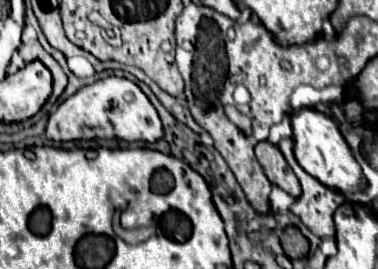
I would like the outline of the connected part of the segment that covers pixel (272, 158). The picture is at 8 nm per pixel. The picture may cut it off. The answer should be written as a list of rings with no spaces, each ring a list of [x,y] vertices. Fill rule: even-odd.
[[[260,142],[256,146],[256,158],[258,158],[260,166],[264,168],[266,178],[272,184],[280,186],[292,198],[300,196],[300,182],[298,182],[298,178],[294,176],[292,168],[288,166],[288,162],[284,160],[284,156],[280,154],[280,150],[274,144]]]

